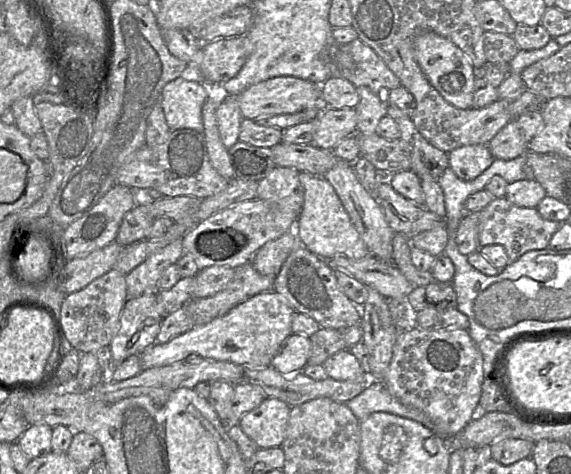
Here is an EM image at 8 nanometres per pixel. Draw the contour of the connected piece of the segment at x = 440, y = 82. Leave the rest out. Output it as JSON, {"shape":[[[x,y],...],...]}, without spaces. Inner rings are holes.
{"shape":[[[432,31],[417,35],[414,40],[414,49],[420,68],[441,96],[456,108],[472,108],[477,70],[466,54],[451,40]]]}

